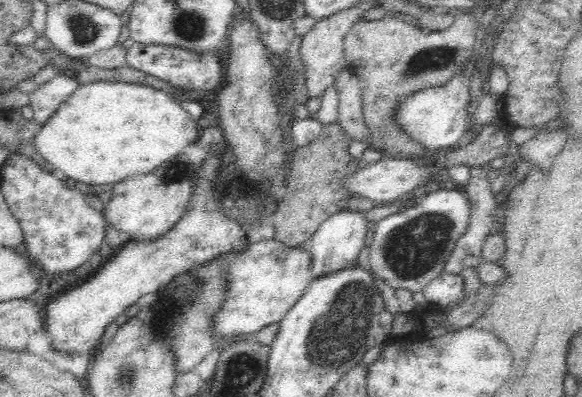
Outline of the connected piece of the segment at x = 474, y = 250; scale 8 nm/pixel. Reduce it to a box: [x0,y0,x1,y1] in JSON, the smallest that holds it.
[444,166,499,275]

